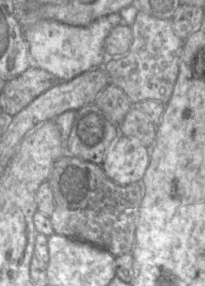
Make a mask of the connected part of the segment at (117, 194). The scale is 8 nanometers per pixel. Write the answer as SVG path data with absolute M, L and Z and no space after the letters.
M65 154L55 163L47 181L54 196L54 211L49 218L55 234L91 243L108 251L115 258L133 251L143 199L142 181L119 185L106 175L101 165L84 161L70 154Z

